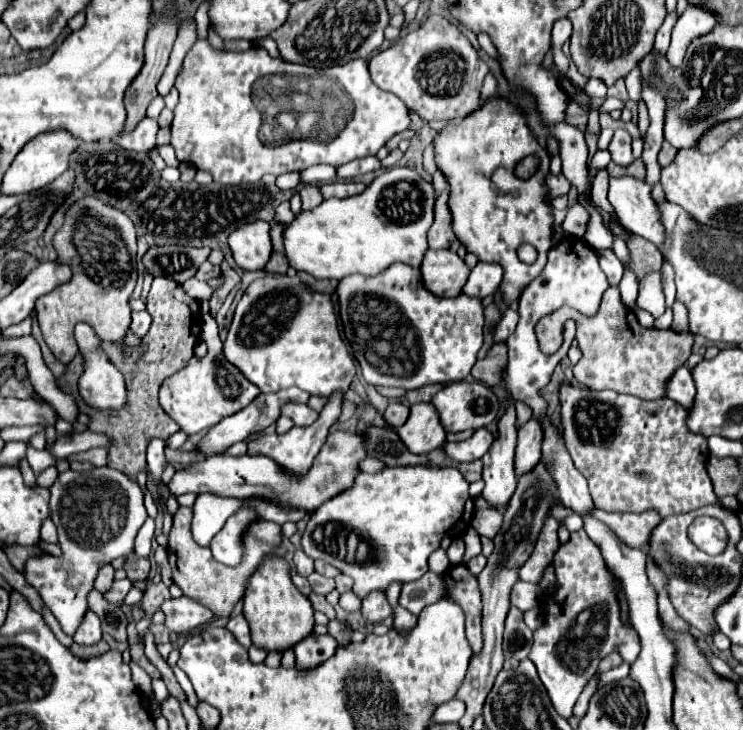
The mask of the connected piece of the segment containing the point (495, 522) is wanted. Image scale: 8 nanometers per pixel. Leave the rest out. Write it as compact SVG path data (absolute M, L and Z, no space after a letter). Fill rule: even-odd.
M477 510L473 520L471 520L471 526L481 534L481 536L487 536L487 538L493 538L499 528L503 524L503 514L497 512L497 510Z

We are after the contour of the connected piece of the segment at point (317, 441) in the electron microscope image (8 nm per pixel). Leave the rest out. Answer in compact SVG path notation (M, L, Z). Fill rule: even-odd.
M333 392L325 404L325 408L319 412L319 418L311 424L311 426L293 426L287 434L279 436L279 434L263 434L259 436L257 440L249 442L249 450L251 454L255 452L263 452L265 456L271 456L275 462L283 464L283 468L287 468L289 472L295 472L295 474L303 474L309 466L311 466L311 460L317 456L317 452L321 450L321 446L325 444L325 438L329 434L329 428L339 420L341 416L341 404L343 404L343 392Z

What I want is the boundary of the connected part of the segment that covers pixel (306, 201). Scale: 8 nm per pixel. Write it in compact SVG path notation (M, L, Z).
M307 184L307 186L303 186L299 190L299 194L301 194L301 200L303 200L303 210L311 210L311 208L315 208L315 206L319 206L323 202L319 186Z

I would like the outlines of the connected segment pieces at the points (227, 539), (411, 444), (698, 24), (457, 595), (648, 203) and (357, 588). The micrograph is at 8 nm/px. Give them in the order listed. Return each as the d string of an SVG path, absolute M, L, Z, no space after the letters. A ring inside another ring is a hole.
M243 508L227 520L223 530L209 544L213 558L217 562L227 564L227 566L239 564L239 560L241 560L241 534L247 528L247 524L255 518L257 518L257 514L253 510Z
M427 402L411 406L411 414L407 422L397 428L397 434L411 454L429 454L445 444L445 430Z
M687 4L687 8L683 10L683 14L679 16L673 28L671 46L667 50L667 58L671 60L671 64L679 66L685 56L689 40L695 36L701 36L703 32L709 32L717 22L719 22L719 16L713 10L703 8L699 4Z
M465 564L449 566L443 574L445 596L451 598L465 612L465 636L473 652L481 648L481 594L477 588L477 578Z
M631 176L609 178L609 202L627 230L653 242L657 248L663 246L665 232L659 206L651 198L651 186Z
M403 466L385 468L379 474L361 472L351 490L327 500L311 514L301 548L309 558L327 560L351 576L355 580L353 592L359 598L371 590L385 590L393 580L417 580L429 570L427 558L439 548L443 532L455 536L459 522L467 514L473 516L467 488L469 482L457 468ZM349 538L353 538L353 546Z

